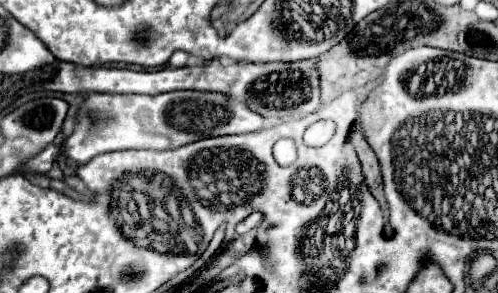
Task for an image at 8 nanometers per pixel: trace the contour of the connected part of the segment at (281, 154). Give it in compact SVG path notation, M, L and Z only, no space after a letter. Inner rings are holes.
M285 138L279 140L273 148L273 155L280 166L289 166L297 158L297 151L293 140Z

